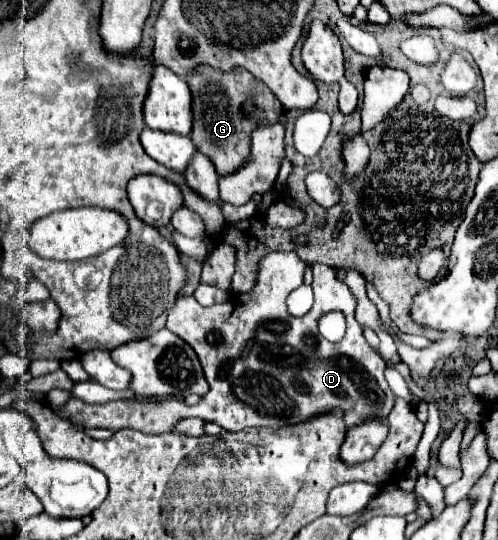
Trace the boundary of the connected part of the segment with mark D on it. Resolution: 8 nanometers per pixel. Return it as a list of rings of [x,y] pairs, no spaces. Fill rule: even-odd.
[[[272,251],[262,261],[258,261],[258,277],[256,285],[248,293],[236,293],[226,303],[202,307],[192,295],[178,297],[176,305],[170,309],[166,327],[176,333],[180,339],[184,339],[192,349],[196,351],[204,375],[208,379],[210,391],[202,397],[196,405],[186,405],[178,401],[176,397],[168,397],[162,401],[110,401],[102,405],[90,405],[76,397],[70,397],[62,407],[54,409],[58,417],[74,421],[82,427],[104,427],[104,429],[138,429],[142,433],[168,433],[174,431],[174,425],[180,419],[186,417],[202,417],[204,421],[218,423],[226,431],[242,431],[248,427],[282,427],[282,425],[294,425],[298,421],[310,421],[310,417],[318,417],[318,413],[330,413],[334,409],[340,409],[344,413],[346,431],[354,425],[360,425],[368,419],[388,419],[392,407],[394,407],[394,393],[390,391],[384,369],[384,359],[366,343],[362,335],[360,323],[354,319],[356,309],[356,297],[348,289],[346,283],[338,281],[334,275],[334,269],[314,263],[314,305],[312,309],[302,317],[292,317],[286,309],[286,297],[294,287],[302,285],[304,275],[304,261],[296,253],[284,253],[284,251]],[[330,311],[342,311],[346,317],[346,337],[342,343],[330,343],[320,337],[318,331],[318,319],[324,313]]]

